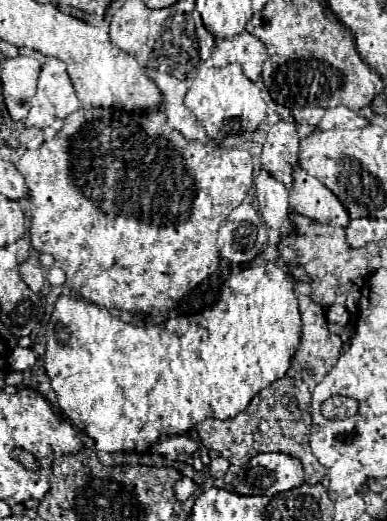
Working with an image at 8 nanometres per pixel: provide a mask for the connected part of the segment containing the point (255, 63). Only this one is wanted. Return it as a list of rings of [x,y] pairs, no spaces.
[[[239,32],[233,40],[219,40],[213,54],[213,66],[225,66],[231,62],[241,64],[243,74],[249,80],[257,80],[261,76],[263,62],[269,58],[265,46],[249,32]]]

